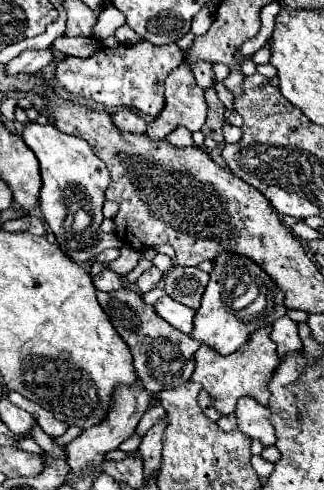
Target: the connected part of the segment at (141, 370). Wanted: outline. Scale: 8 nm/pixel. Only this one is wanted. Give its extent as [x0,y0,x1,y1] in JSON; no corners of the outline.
[97,288,199,394]

